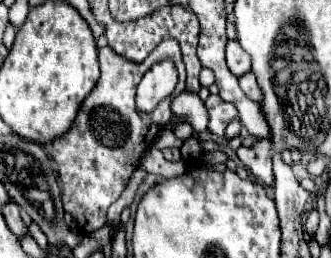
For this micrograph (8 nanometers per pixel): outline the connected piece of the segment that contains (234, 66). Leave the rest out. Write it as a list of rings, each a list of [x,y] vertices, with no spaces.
[[[232,40],[226,46],[226,62],[228,62],[230,72],[236,74],[238,78],[252,70],[252,58],[242,50],[238,42],[232,42]]]

